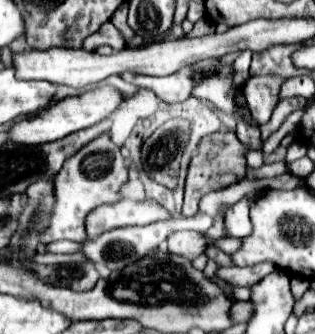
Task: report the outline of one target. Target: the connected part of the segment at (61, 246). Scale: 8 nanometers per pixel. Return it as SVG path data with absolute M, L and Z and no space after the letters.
M57 241L47 247L49 253L75 253L77 249L79 249L79 243L71 243L71 241Z

